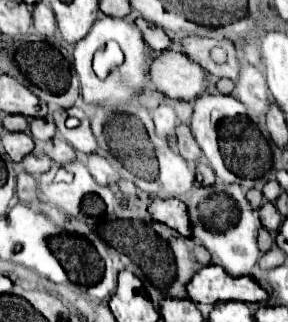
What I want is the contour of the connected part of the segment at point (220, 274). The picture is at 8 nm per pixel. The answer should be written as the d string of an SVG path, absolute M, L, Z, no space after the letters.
M220 266L202 268L186 288L190 300L212 306L228 300L252 304L262 304L270 300L270 296L252 276L228 276Z

